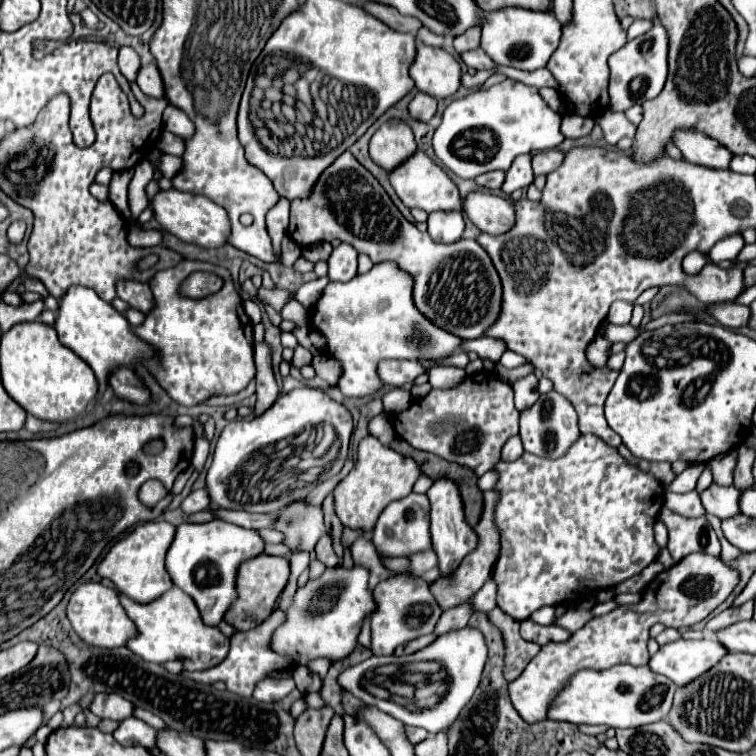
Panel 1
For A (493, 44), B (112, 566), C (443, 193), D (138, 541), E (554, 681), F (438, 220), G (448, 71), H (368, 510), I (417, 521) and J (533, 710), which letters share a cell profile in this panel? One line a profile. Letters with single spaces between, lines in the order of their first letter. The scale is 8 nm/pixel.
A
B D
C
E J
F
G
H
I

